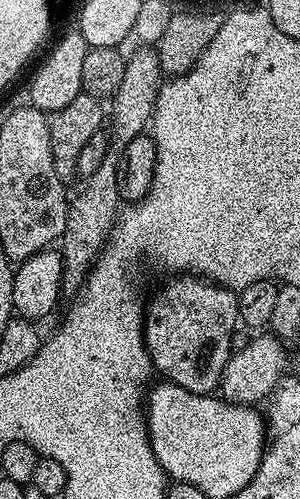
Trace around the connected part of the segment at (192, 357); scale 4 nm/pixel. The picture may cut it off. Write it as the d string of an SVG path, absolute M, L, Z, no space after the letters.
M175 274L154 296L149 296L144 307L144 326L142 332L146 338L146 352L155 372L163 380L180 385L197 395L209 395L219 390L224 365L228 365L230 356L230 338L239 322L238 297L235 292L218 283L211 283L196 275Z

